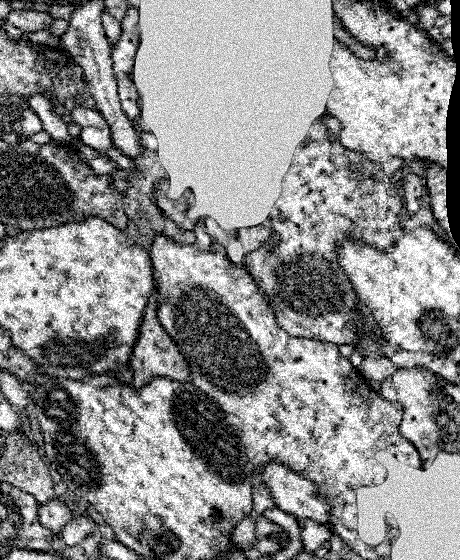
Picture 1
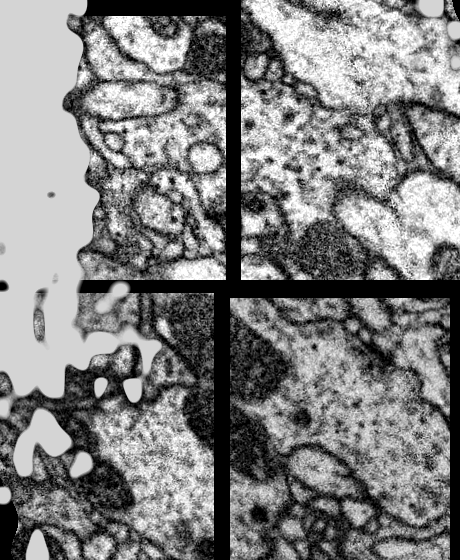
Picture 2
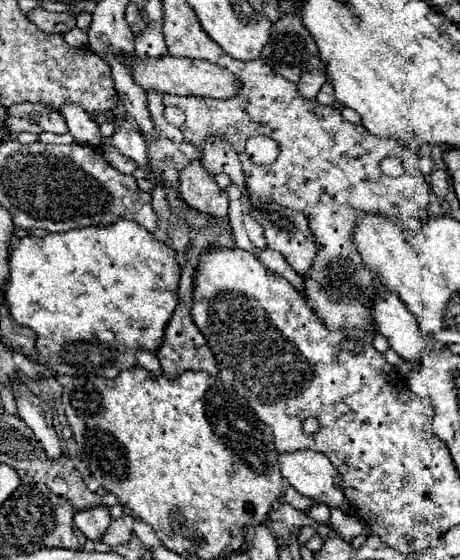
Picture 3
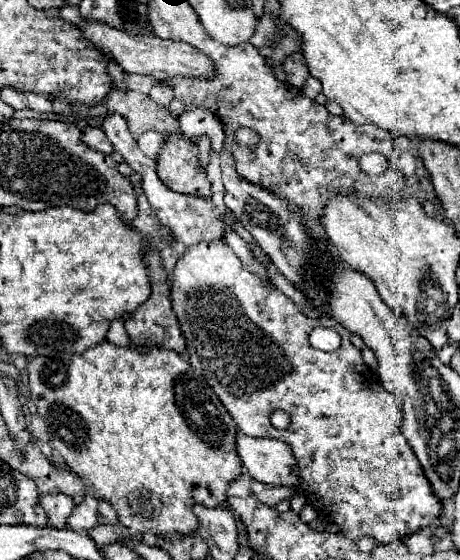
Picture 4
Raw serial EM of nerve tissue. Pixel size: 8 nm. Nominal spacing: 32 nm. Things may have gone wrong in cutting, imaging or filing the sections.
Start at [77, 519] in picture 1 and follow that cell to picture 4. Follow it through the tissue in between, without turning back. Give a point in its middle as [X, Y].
[85, 517]

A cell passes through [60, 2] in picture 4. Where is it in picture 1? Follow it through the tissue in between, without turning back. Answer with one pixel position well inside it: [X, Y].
[31, 21]

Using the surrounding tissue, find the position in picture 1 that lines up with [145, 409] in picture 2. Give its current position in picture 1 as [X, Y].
[132, 392]

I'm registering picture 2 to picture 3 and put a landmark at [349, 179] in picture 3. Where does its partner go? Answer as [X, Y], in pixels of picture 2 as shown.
[311, 151]

